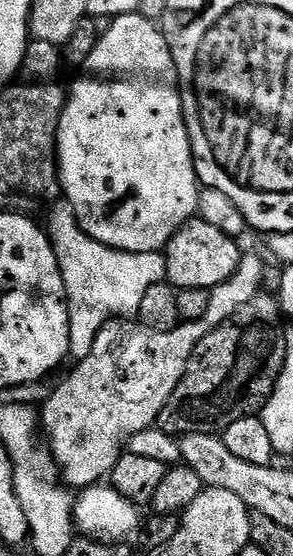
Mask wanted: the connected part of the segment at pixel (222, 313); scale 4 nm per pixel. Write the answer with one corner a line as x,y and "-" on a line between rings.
242,254
235,276
210,290
209,309
205,317
201,317
196,323
183,321
171,331
154,331
142,325
136,326
136,331
121,336
108,351
100,350
74,364
71,376
48,397
43,411
41,407
42,434
49,440
51,454
55,456
55,461
61,468
62,478
72,488
86,489
102,484
110,476
120,457
128,450
132,437
158,424
161,409
169,401
173,389
177,389
189,365
193,349
197,349
197,345
207,334
222,327
237,309
241,309
241,305
260,294
265,272
267,267
258,255

